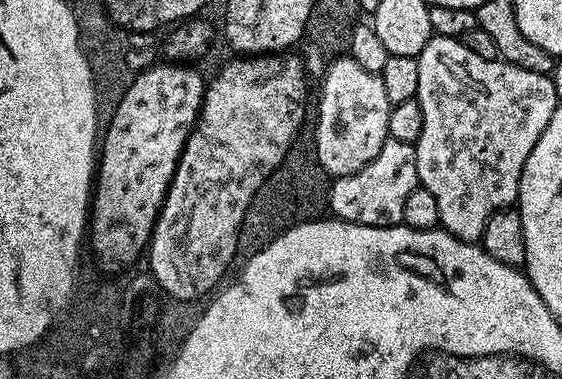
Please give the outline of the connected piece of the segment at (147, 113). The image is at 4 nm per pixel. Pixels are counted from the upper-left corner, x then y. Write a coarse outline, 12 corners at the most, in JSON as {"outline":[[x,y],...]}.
{"outline":[[162,62],[107,121],[96,252],[133,267],[205,77]]}

